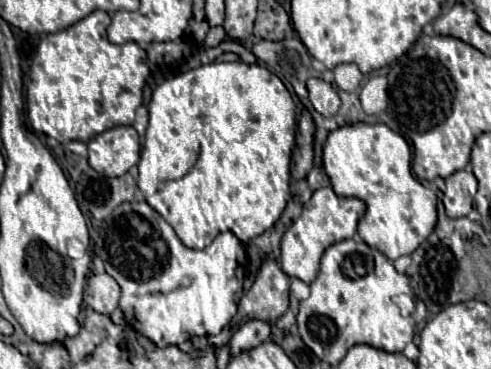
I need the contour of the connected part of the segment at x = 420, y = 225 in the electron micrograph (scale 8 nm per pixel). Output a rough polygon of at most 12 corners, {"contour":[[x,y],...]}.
{"contour":[[387,124],[331,130],[337,196],[367,204],[359,236],[389,260],[435,228],[437,196]]}

